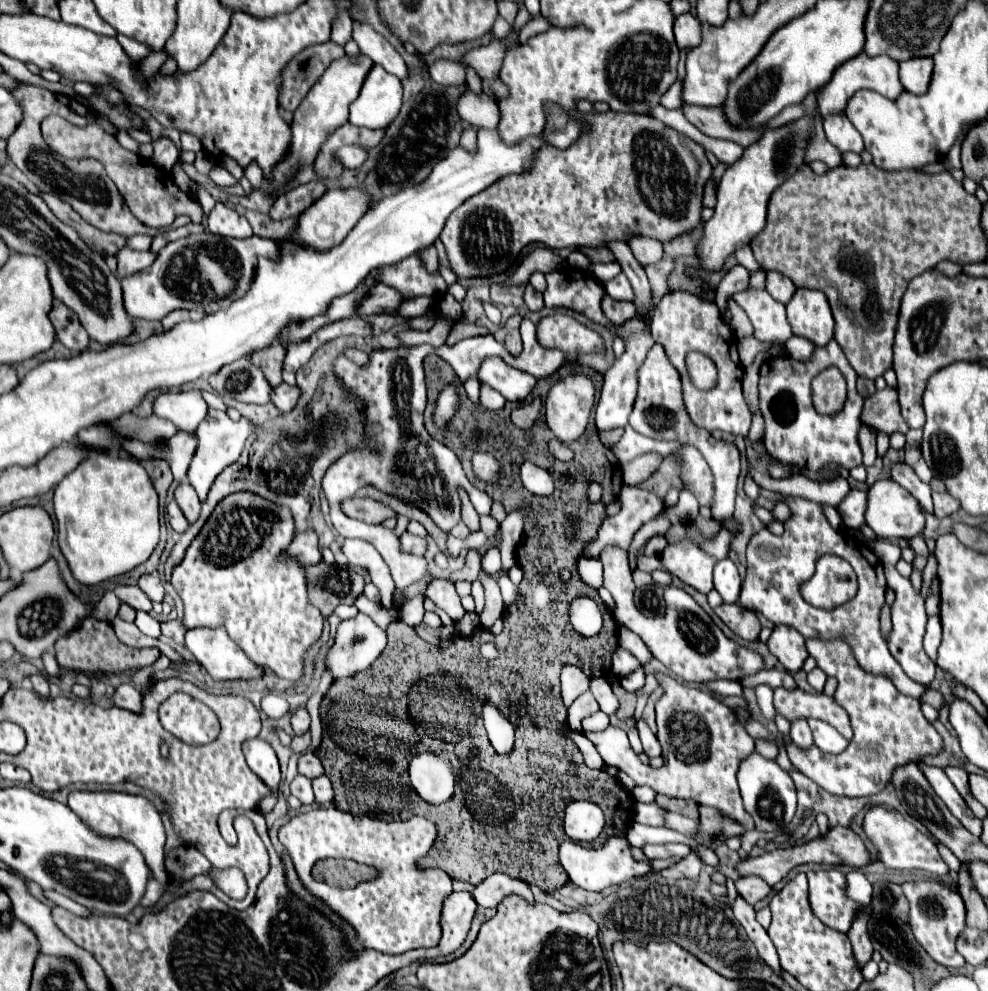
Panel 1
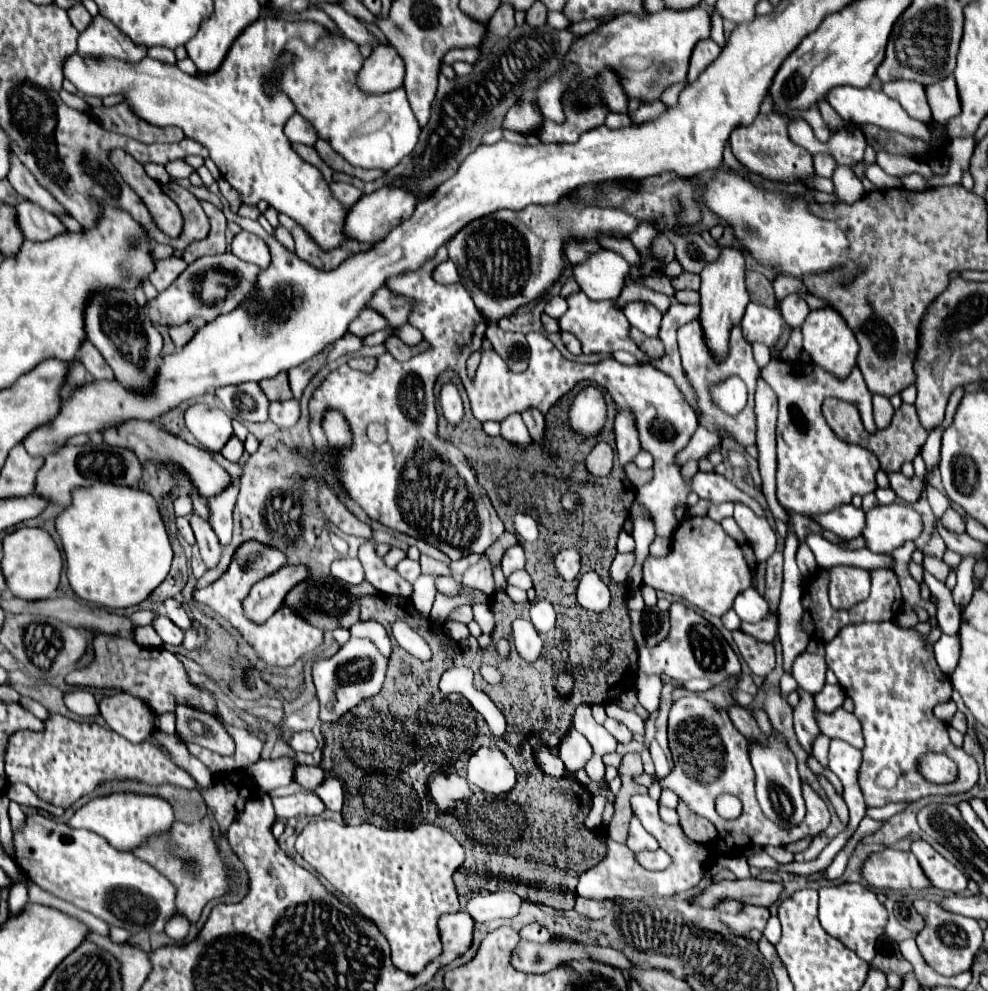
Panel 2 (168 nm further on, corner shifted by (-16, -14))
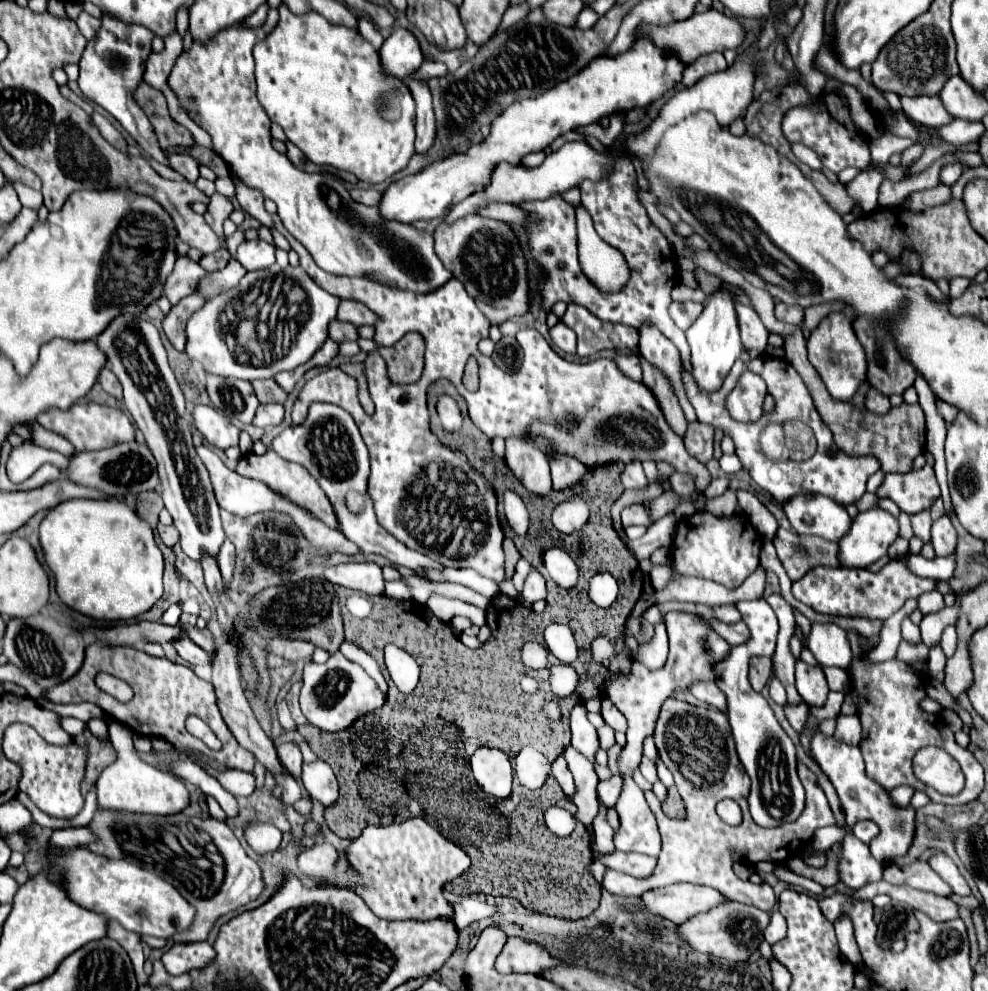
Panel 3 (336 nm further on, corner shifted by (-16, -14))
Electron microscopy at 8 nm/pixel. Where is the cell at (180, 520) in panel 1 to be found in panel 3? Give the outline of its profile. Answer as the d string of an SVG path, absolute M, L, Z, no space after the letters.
M158 524L158 534L162 538L162 542L166 546L174 546L178 544L180 540L180 534L176 534L176 526L164 526L164 524Z

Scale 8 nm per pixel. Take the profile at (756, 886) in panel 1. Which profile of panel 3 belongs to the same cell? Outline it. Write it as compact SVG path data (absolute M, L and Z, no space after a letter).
M728 902L720 904L704 914L698 914L690 920L686 920L680 926L680 936L686 944L694 946L700 952L714 954L716 958L728 958L728 960L748 960L754 950L758 950L758 944L762 942L762 932L770 922L770 914L764 910L758 910L748 904L740 902Z

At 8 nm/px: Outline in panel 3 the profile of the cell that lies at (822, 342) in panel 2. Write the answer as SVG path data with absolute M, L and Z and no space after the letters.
M832 312L820 320L820 324L812 330L808 342L808 358L814 364L816 372L820 374L824 386L828 388L830 396L836 400L850 400L858 390L860 382L866 378L866 356L864 348L860 346L852 322L842 312Z

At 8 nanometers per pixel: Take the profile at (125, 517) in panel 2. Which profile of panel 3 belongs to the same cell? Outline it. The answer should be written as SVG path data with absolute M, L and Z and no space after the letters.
M76 498L58 504L40 524L40 544L46 562L56 576L56 592L60 600L86 616L98 620L130 620L152 608L162 596L164 556L156 544L154 530L124 500Z

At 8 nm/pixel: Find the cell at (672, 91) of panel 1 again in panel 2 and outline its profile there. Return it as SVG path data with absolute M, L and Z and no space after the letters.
M654 100L654 102L648 102L648 104L640 104L640 108L630 112L628 116L634 124L642 124L648 118L656 118L656 114L660 114L660 110L666 110L666 106L660 100Z

